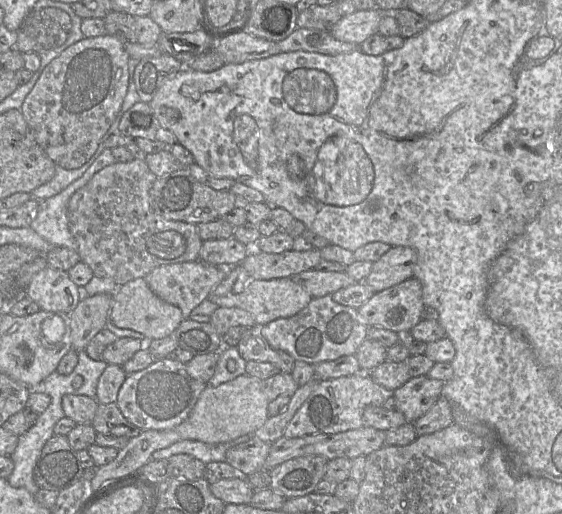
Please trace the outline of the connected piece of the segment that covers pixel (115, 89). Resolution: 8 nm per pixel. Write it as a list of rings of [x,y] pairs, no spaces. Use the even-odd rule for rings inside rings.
[[[105,33],[72,44],[42,70],[20,110],[35,140],[56,166],[80,168],[96,152],[127,94],[129,58],[125,45]]]

